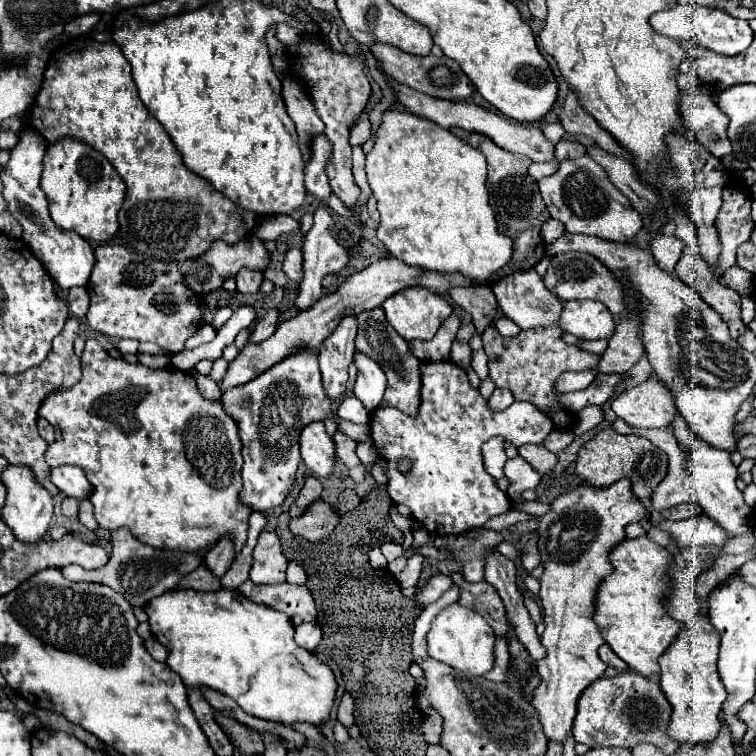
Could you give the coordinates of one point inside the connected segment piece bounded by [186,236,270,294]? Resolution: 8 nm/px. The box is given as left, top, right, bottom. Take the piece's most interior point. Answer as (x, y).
(222, 260)

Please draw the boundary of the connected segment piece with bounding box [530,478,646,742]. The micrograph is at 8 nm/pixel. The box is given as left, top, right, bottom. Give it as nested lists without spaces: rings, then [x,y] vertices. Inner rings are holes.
[[[620,478],[608,488],[580,484],[568,494],[556,498],[544,516],[532,516],[538,520],[538,552],[544,564],[544,572],[540,576],[540,606],[544,608],[546,624],[542,634],[546,658],[536,662],[542,684],[534,690],[530,702],[540,714],[548,740],[564,742],[572,732],[580,694],[594,680],[604,676],[606,664],[598,658],[598,648],[604,642],[592,620],[592,602],[598,582],[602,582],[602,578],[612,570],[608,550],[626,536],[626,524],[640,522],[644,516],[646,508],[632,494],[628,478]]]

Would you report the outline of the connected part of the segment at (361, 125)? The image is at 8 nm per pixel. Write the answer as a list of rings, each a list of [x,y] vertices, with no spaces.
[[[362,112],[362,116],[356,122],[356,126],[350,130],[350,144],[352,146],[362,146],[370,136],[372,136],[370,118],[368,118],[368,112]]]

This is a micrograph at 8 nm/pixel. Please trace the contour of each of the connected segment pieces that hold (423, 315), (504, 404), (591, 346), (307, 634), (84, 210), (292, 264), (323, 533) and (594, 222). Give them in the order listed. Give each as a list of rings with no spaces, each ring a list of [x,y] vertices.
[[[414,286],[414,288],[406,288],[400,290],[398,294],[392,294],[390,298],[386,298],[386,302],[382,304],[386,318],[390,322],[390,326],[406,340],[432,340],[434,334],[438,332],[440,324],[452,314],[450,304],[436,292],[422,288],[422,286]]]
[[[496,388],[492,392],[492,396],[488,398],[488,406],[492,412],[502,412],[506,410],[510,404],[514,402],[514,396],[508,392],[508,390],[502,390],[502,388]]]
[[[580,340],[580,342],[578,342],[578,346],[580,346],[582,350],[602,354],[602,352],[608,348],[608,340]]]
[[[300,624],[300,626],[296,628],[294,640],[296,640],[296,644],[298,644],[300,648],[312,652],[312,650],[320,644],[320,640],[322,640],[322,630],[320,630],[318,624]]]
[[[70,136],[48,144],[42,160],[40,188],[48,196],[52,220],[62,230],[72,230],[84,240],[100,244],[116,234],[118,210],[124,202],[126,188],[114,166],[92,146]]]
[[[290,248],[286,252],[282,270],[290,280],[294,280],[294,282],[302,280],[302,252],[300,252],[300,248]]]
[[[316,500],[306,508],[302,516],[290,520],[290,532],[310,542],[320,542],[330,534],[330,530],[334,530],[338,520],[340,518],[332,512],[332,508],[326,502]]]
[[[574,158],[570,162],[560,162],[560,170],[538,184],[540,194],[546,202],[550,218],[564,224],[566,232],[590,234],[610,242],[626,242],[638,234],[642,228],[640,214],[630,206],[628,198],[608,182],[606,172],[592,158]]]

